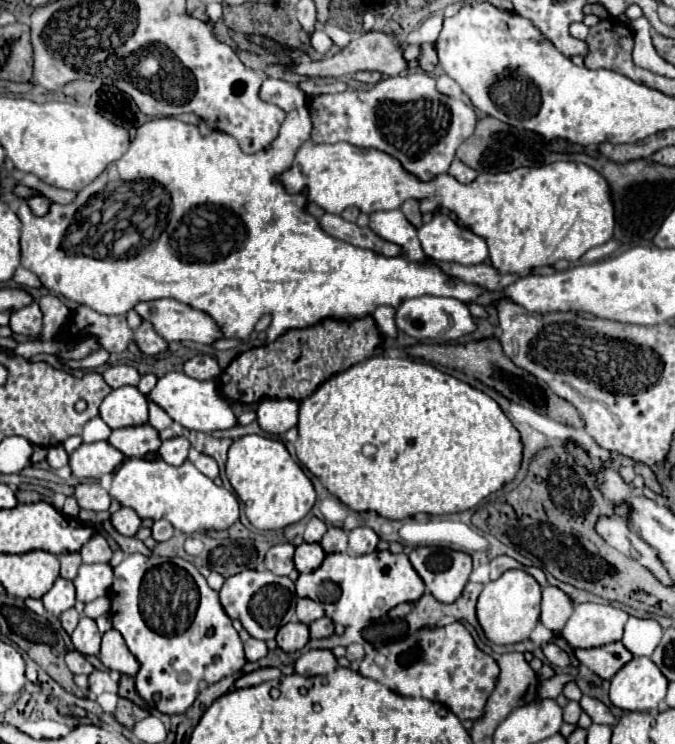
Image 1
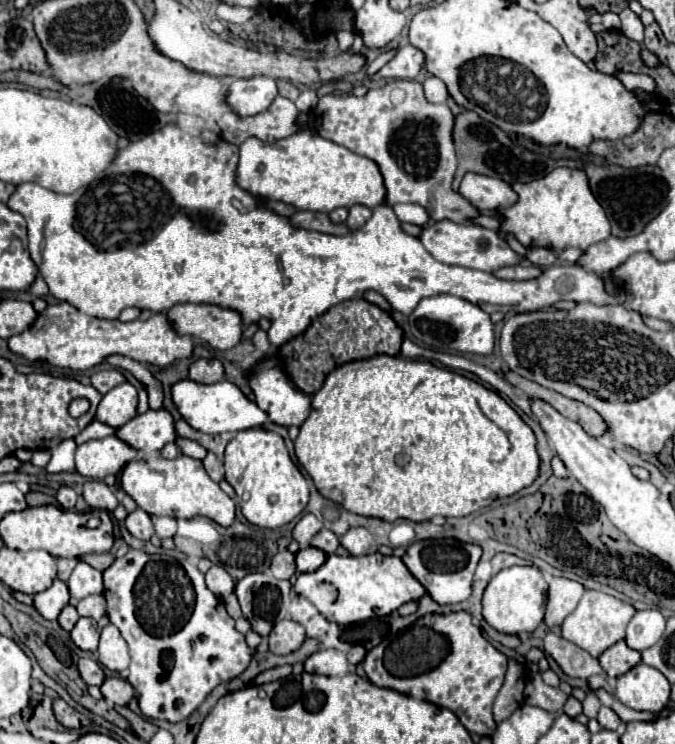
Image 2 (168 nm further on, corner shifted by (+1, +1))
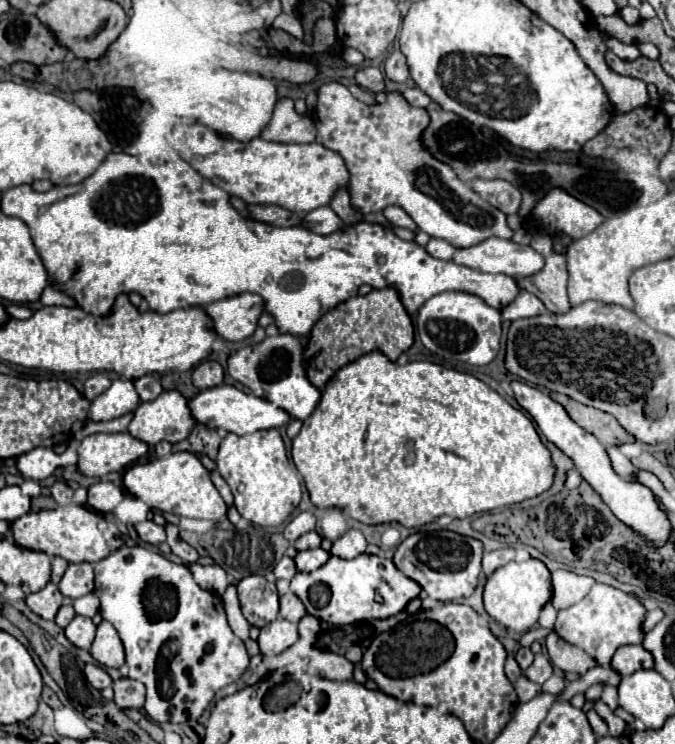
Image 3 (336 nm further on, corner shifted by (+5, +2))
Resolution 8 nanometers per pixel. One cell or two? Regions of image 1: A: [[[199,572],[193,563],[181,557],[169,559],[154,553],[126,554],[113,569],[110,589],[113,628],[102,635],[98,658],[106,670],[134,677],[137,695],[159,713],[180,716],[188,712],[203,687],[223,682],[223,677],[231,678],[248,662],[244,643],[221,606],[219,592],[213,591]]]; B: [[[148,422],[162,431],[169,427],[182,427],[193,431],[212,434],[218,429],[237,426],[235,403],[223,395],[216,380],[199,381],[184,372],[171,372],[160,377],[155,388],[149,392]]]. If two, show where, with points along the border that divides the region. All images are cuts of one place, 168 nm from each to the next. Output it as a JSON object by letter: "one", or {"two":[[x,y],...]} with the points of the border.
{"A":{"two":[[113,628],[121,635],[126,647],[138,663],[134,678]]},"B":{"two":[[148,400],[154,401],[175,425]]}}

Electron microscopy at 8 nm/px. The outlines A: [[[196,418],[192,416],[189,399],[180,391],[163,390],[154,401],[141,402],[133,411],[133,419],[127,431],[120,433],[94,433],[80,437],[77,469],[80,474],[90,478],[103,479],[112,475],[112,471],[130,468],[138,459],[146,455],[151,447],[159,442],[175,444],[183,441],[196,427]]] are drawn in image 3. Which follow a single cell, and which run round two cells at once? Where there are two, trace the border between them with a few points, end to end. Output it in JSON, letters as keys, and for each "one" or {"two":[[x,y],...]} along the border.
{"A":{"two":[[127,429],[131,434],[151,446]]}}

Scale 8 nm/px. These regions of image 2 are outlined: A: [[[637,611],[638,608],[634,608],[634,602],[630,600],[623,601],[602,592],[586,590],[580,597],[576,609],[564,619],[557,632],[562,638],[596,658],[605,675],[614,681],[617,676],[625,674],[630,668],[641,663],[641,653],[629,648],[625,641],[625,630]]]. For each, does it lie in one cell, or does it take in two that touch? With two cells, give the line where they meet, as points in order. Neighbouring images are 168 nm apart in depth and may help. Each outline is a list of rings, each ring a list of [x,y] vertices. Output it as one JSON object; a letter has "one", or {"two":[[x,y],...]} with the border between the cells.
{"A":{"two":[[624,640],[620,639],[609,645],[596,658]]}}

